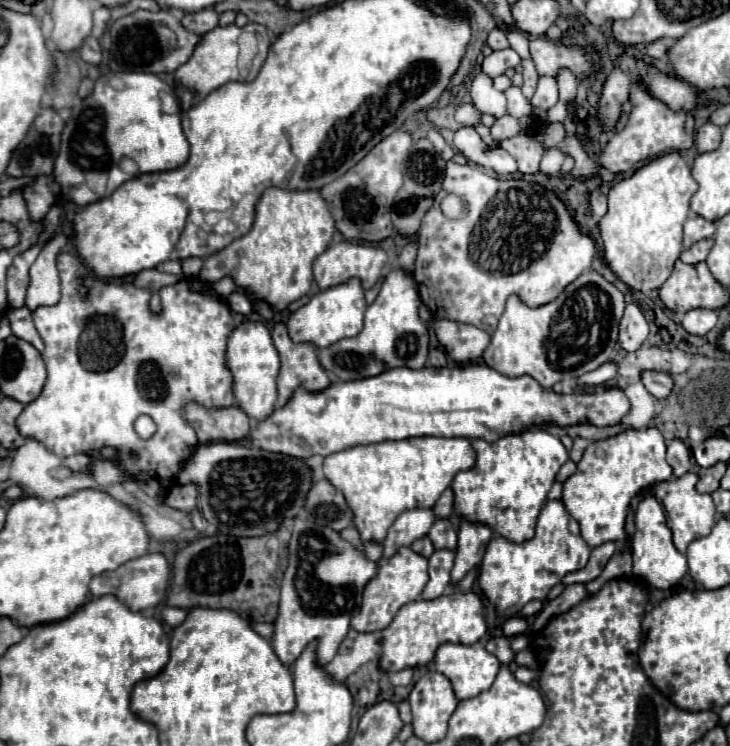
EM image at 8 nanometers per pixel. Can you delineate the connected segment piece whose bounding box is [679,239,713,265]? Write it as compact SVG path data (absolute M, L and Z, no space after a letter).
M701 239L699 243L691 245L689 249L683 249L683 253L681 253L679 259L681 259L683 263L691 263L691 265L695 265L695 263L699 263L699 261L705 261L707 253L711 251L711 245L713 245L713 241L709 243L707 239Z

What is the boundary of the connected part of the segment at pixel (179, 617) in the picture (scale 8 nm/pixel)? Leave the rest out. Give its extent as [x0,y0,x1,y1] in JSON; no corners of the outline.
[161,607,187,627]

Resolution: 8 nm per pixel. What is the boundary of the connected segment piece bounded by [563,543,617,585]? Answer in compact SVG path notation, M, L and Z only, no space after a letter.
M603 543L603 545L595 547L595 549L591 551L591 557L589 557L587 565L585 565L583 569L579 569L579 571L567 573L567 575L563 577L563 583L565 583L565 585L571 585L571 583L589 583L589 581L593 581L593 579L603 571L603 567L607 565L609 557L611 557L615 551L617 551L617 545L615 545L615 543Z

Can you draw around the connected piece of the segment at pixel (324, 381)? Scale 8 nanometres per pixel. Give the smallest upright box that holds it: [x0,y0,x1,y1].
[271,323,331,407]

